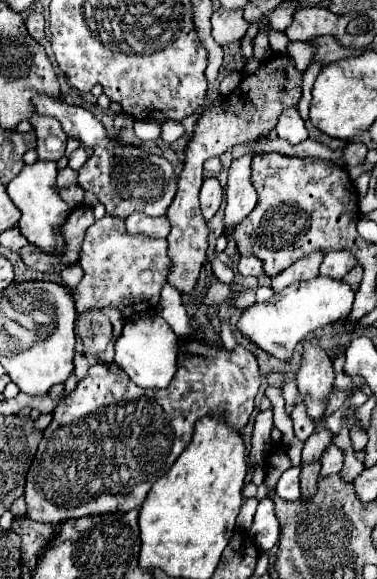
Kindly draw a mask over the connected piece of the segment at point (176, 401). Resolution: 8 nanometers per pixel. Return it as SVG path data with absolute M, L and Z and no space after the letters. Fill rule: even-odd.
M189 337L181 339L177 373L167 389L143 389L135 385L115 363L93 365L87 377L77 383L75 391L57 403L49 427L43 431L43 441L39 443L27 473L27 485L23 493L29 505L27 517L57 525L71 517L125 513L133 507L141 507L151 485L169 471L181 451L191 443L195 421L203 415L225 413L225 419L241 431L255 407L259 385L259 363L243 345L235 345L233 351L227 351L225 347L211 347L209 343Z

